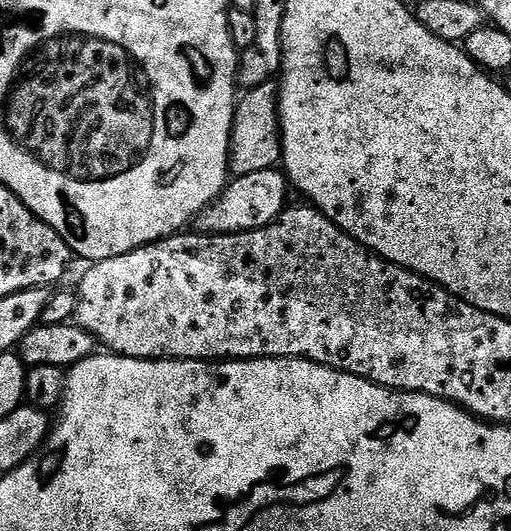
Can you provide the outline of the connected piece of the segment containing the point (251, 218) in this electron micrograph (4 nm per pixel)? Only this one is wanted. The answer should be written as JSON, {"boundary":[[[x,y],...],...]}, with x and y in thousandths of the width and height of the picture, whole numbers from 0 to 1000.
{"boundary":[[[544,316],[495,322],[495,330],[460,333],[446,339],[429,373],[389,401],[378,418],[380,429],[399,443],[431,446],[485,439],[532,424],[554,403],[556,394],[564,392],[562,363],[566,365],[562,328]]]}

